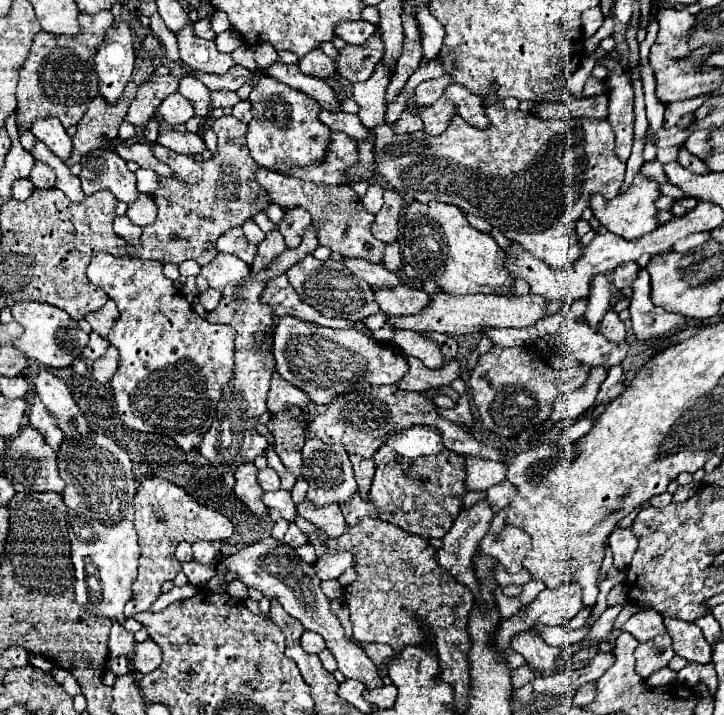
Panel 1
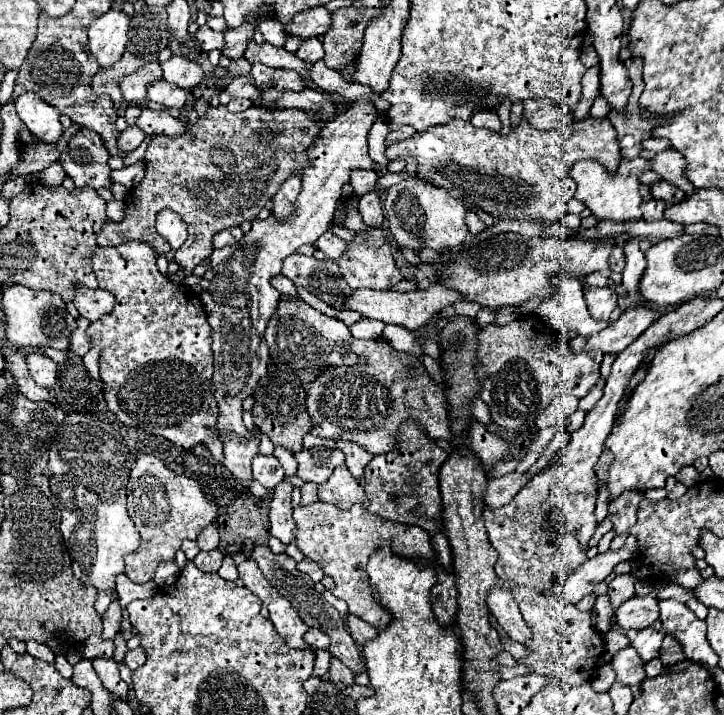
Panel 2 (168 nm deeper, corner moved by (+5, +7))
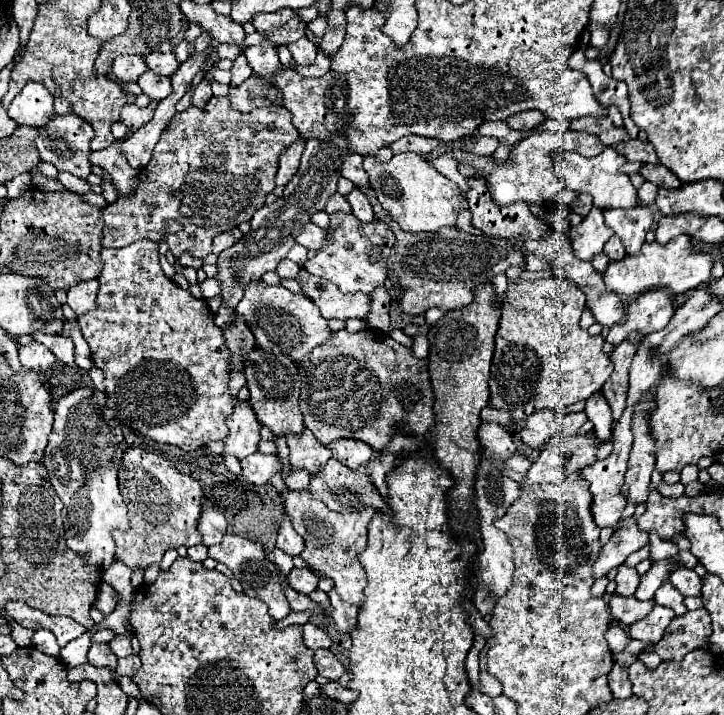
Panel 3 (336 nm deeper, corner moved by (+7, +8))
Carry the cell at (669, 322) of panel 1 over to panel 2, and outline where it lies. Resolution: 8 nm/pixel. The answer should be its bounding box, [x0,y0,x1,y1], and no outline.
[622,242,646,296]

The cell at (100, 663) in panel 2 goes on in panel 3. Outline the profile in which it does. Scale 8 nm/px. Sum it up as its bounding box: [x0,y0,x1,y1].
[88,643,118,669]

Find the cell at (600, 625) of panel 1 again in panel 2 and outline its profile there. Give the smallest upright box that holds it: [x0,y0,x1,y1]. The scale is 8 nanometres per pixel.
[608,574,636,610]

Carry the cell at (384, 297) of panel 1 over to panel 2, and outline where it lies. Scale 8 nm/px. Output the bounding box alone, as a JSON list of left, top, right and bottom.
[338,228,402,290]

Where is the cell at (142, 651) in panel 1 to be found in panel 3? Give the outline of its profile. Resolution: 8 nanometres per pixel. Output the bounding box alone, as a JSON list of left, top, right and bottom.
[116,655,140,677]

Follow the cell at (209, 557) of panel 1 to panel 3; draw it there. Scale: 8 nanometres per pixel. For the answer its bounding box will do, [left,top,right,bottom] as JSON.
[196,507,226,547]

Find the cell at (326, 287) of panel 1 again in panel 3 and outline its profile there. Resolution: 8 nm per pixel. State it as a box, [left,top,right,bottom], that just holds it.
[276,259,300,279]

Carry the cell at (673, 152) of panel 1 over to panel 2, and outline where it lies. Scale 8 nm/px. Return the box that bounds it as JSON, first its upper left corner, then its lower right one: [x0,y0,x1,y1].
[570,158,651,222]

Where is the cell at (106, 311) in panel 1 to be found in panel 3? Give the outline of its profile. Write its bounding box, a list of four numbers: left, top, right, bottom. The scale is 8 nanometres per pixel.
[68,279,98,315]

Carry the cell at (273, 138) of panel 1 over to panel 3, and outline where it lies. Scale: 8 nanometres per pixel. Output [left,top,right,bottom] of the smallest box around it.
[244,41,282,77]

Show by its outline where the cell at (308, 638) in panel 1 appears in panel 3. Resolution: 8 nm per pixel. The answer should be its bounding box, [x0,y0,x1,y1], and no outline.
[304,623,330,649]

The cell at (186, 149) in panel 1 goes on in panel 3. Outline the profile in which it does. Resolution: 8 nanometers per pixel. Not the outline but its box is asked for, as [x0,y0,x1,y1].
[120,103,154,133]

